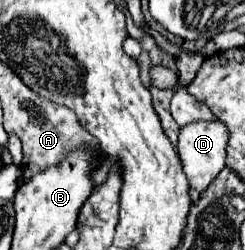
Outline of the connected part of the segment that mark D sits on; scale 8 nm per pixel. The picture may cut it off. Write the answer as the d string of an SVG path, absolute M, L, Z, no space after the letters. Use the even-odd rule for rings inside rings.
M213 119L213 121L197 121L197 123L187 123L181 127L179 133L179 157L183 161L183 171L187 175L187 181L193 189L203 191L207 185L217 177L217 173L225 167L225 147L229 141L229 131L227 125Z

